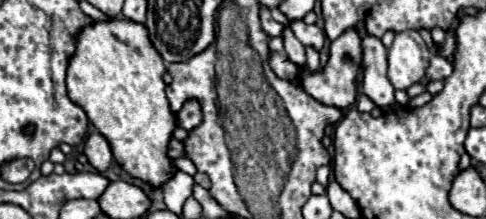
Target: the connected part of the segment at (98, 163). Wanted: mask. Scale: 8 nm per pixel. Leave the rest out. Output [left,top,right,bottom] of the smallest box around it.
[84,132,112,172]

